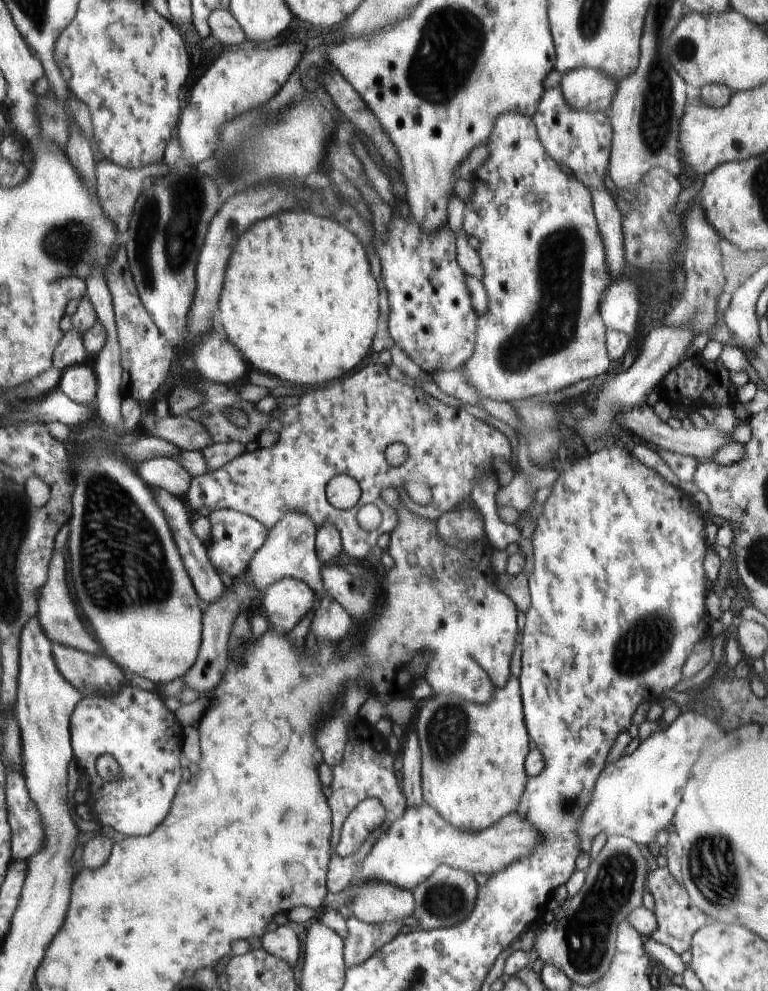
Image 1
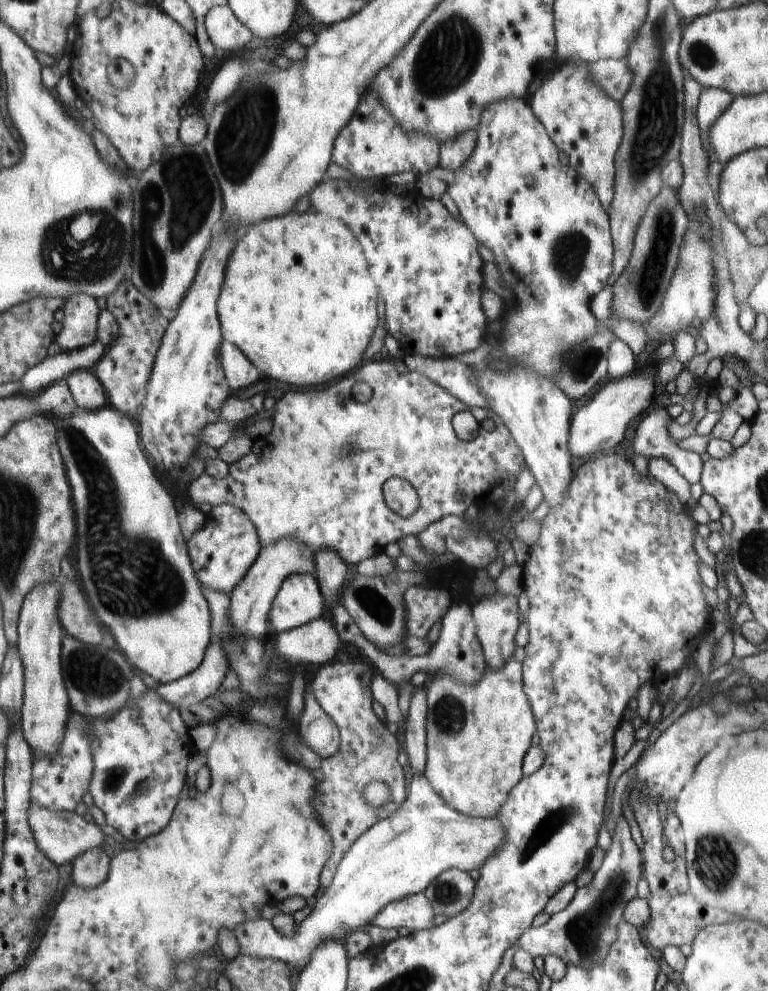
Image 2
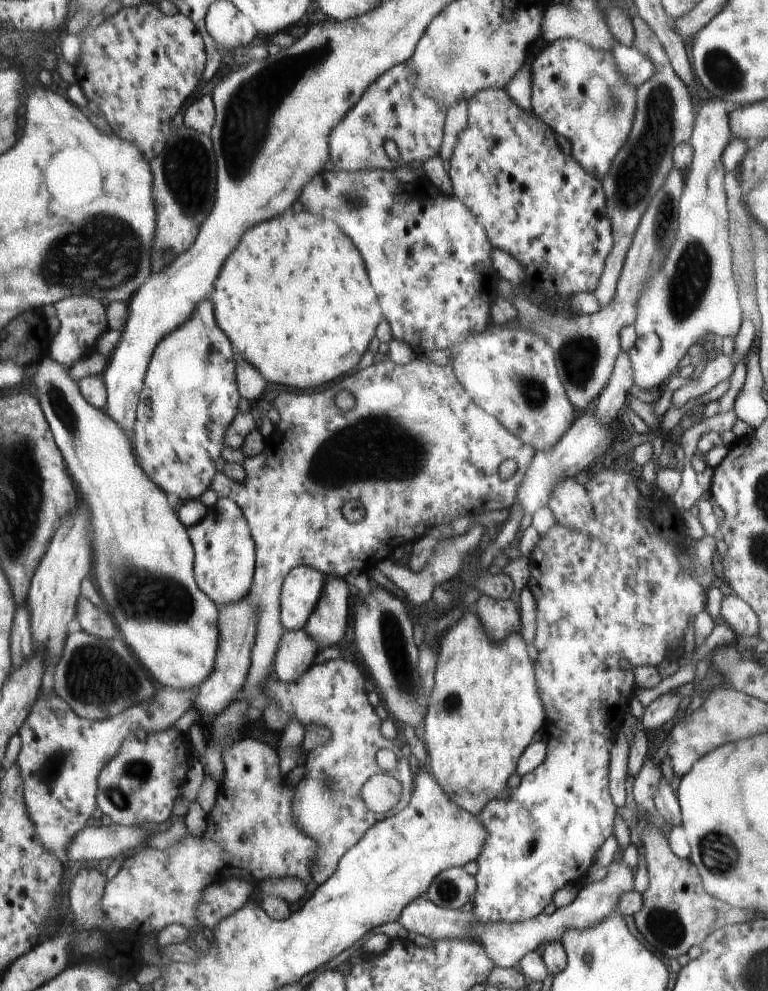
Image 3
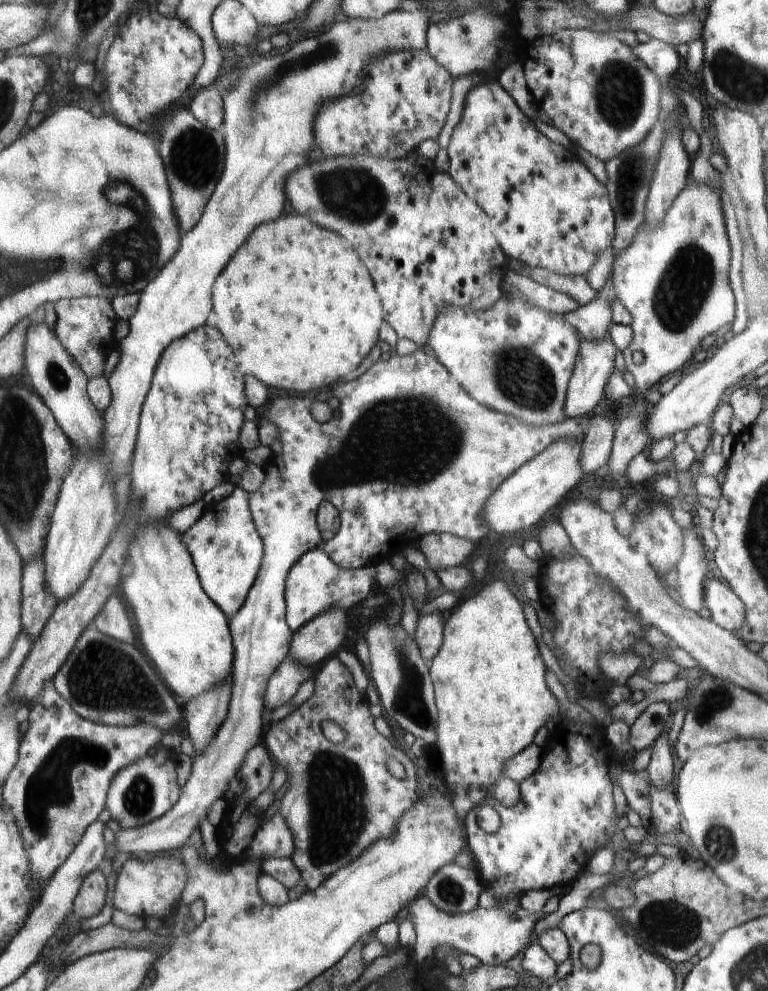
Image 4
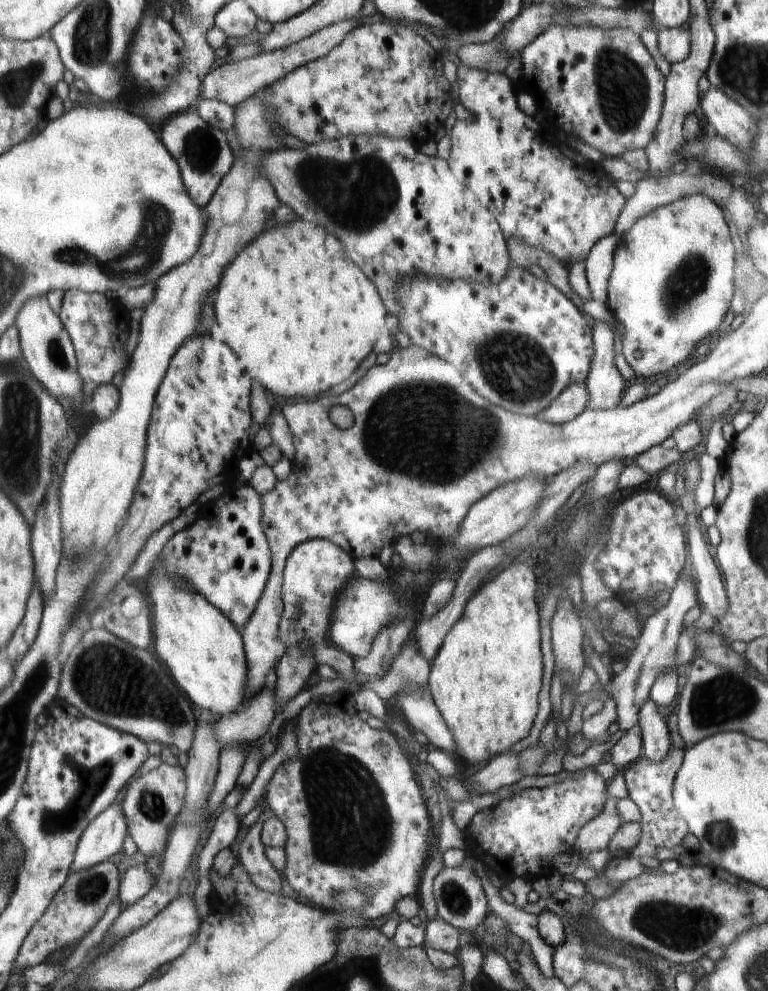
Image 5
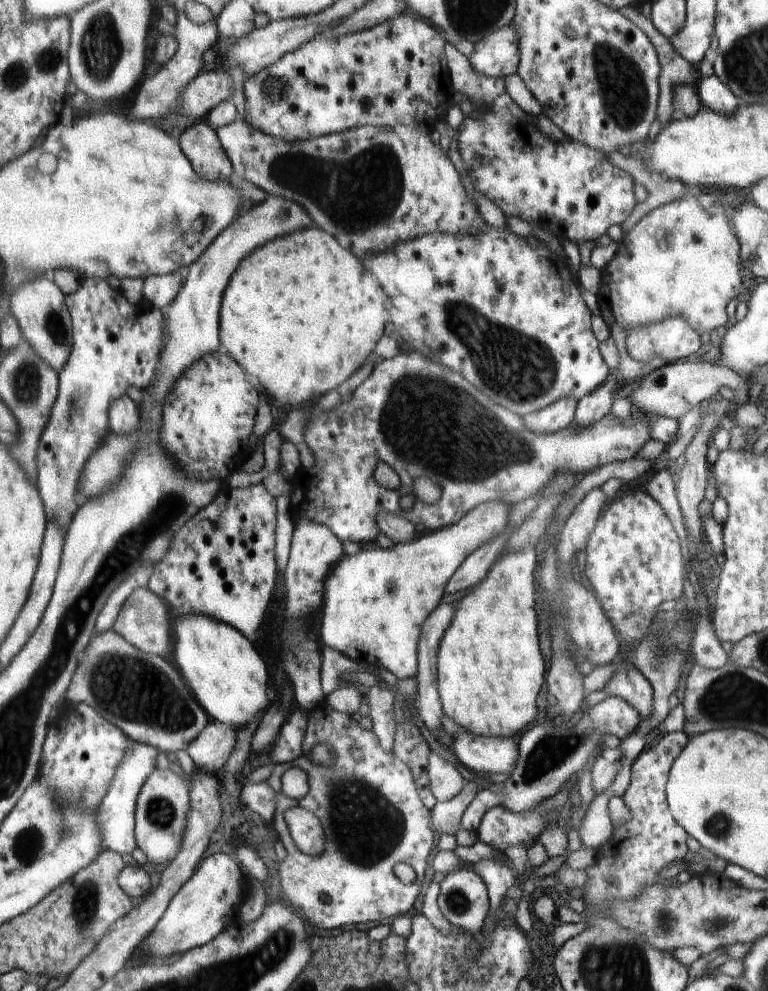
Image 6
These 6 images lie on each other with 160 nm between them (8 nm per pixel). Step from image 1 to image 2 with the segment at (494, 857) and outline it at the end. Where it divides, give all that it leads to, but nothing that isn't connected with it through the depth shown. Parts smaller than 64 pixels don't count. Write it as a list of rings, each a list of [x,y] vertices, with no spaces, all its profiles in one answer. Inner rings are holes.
[[[414,775],[412,786],[408,786],[408,802],[404,801],[404,810],[400,814],[391,814],[390,817],[378,821],[368,829],[368,834],[348,849],[348,858],[340,863],[340,870],[335,872],[336,882],[331,882],[324,892],[317,898],[317,903],[308,918],[297,928],[294,935],[284,935],[276,930],[271,921],[265,919],[249,920],[239,924],[234,932],[240,945],[240,955],[258,957],[259,959],[272,959],[285,962],[291,966],[292,973],[302,972],[308,966],[314,950],[319,942],[340,940],[356,929],[364,929],[372,920],[384,910],[384,907],[402,900],[404,897],[422,893],[440,873],[446,869],[460,869],[464,872],[479,870],[507,841],[507,830],[498,819],[483,819],[482,817],[469,817],[460,811],[446,805],[442,796],[436,793],[425,775]]]

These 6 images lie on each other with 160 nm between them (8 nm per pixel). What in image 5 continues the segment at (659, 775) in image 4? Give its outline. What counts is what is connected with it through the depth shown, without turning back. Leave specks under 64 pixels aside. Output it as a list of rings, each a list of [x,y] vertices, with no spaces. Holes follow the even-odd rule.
[[[652,698],[644,702],[638,712],[638,729],[641,732],[644,757],[650,761],[660,762],[671,753],[673,744],[669,736],[667,723],[660,717]]]

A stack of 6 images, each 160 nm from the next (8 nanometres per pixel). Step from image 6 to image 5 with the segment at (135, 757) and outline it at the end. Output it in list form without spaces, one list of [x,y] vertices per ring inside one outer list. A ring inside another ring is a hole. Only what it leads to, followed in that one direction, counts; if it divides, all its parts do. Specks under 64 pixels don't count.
[[[116,803],[104,810],[104,813],[87,827],[75,852],[75,862],[71,866],[71,872],[86,870],[90,866],[116,859],[122,854],[128,826],[122,814],[122,804]]]

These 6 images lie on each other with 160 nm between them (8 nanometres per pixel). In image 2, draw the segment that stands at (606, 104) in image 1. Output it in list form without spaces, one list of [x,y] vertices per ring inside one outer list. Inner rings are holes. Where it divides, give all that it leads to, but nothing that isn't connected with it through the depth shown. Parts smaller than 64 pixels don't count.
[[[600,59],[590,63],[591,78],[607,92],[610,98],[621,102],[632,80],[632,71],[626,59]]]

